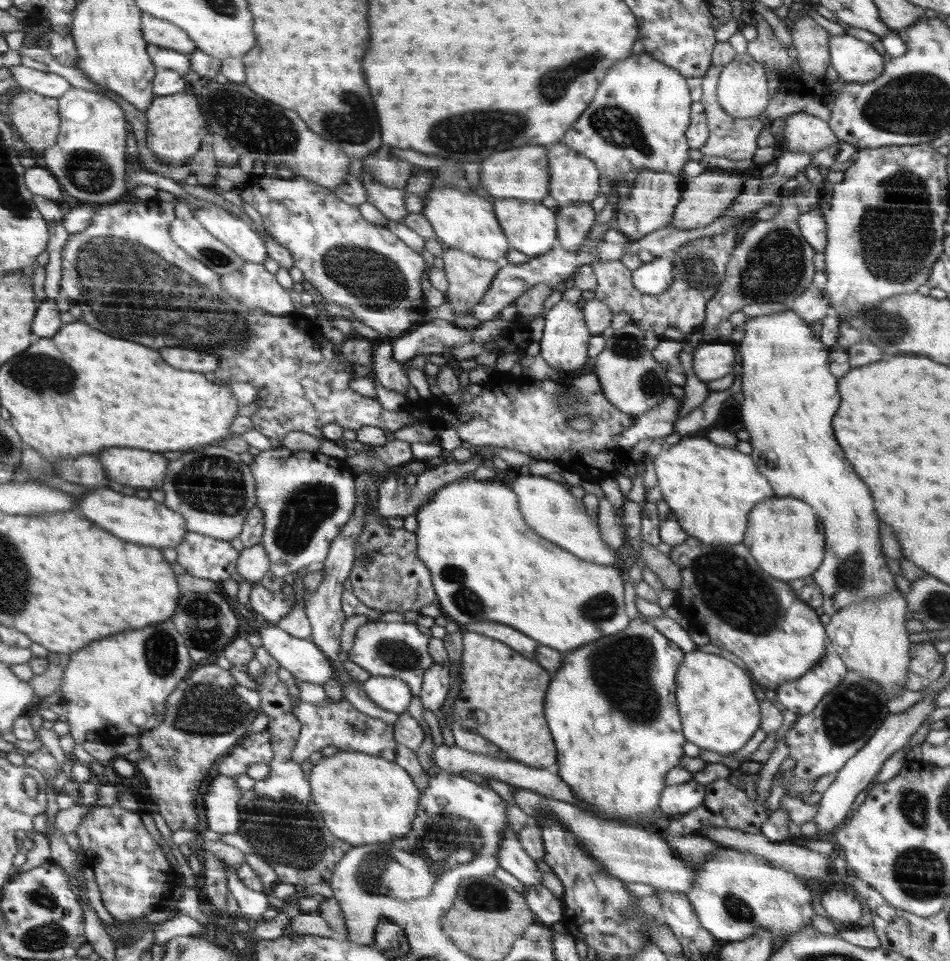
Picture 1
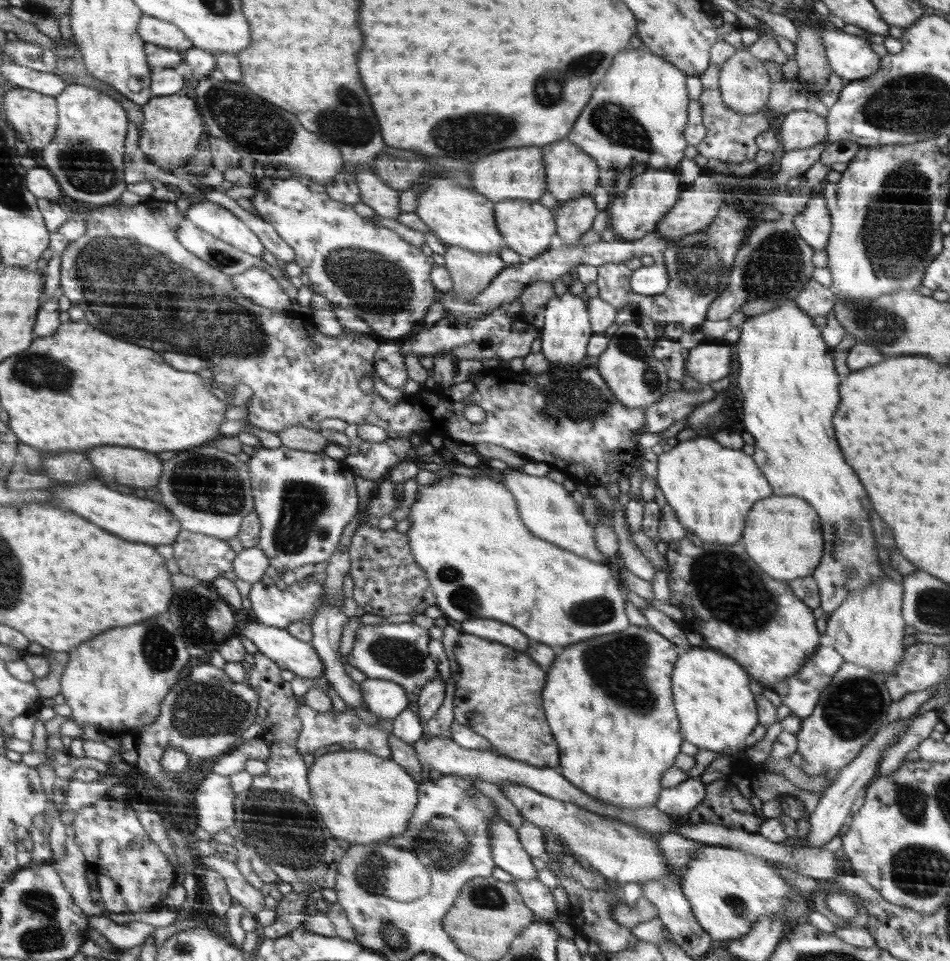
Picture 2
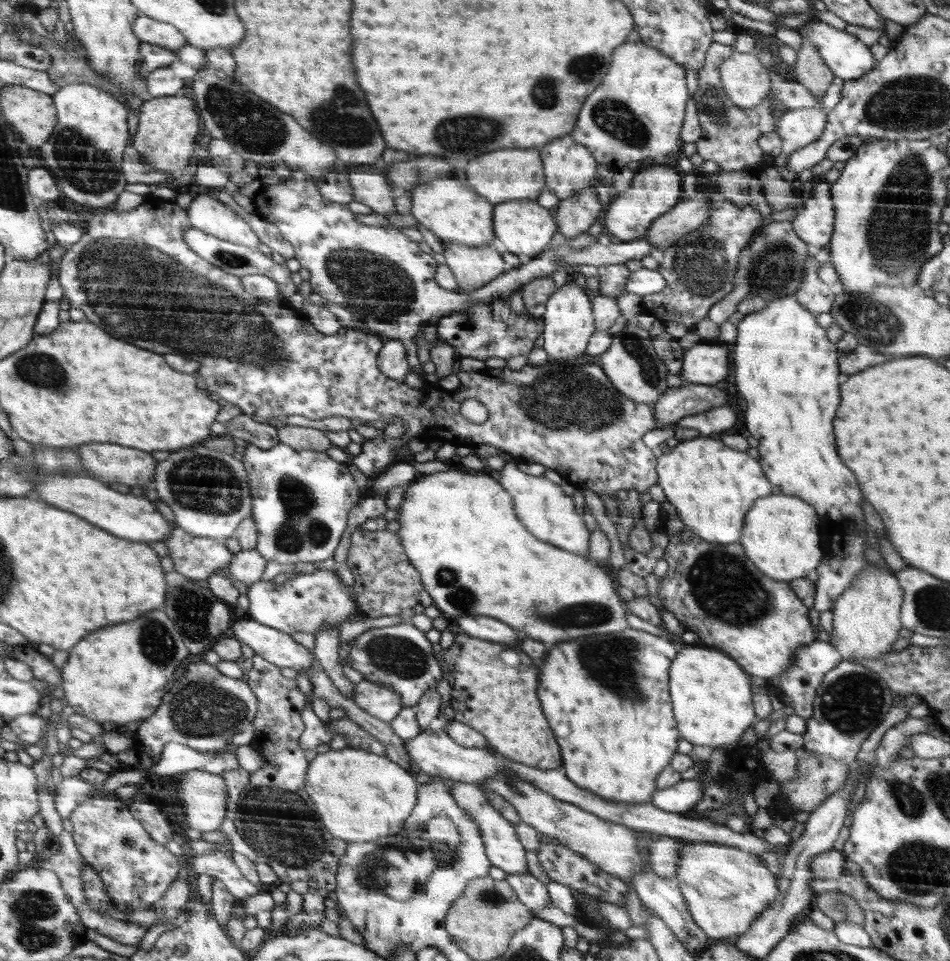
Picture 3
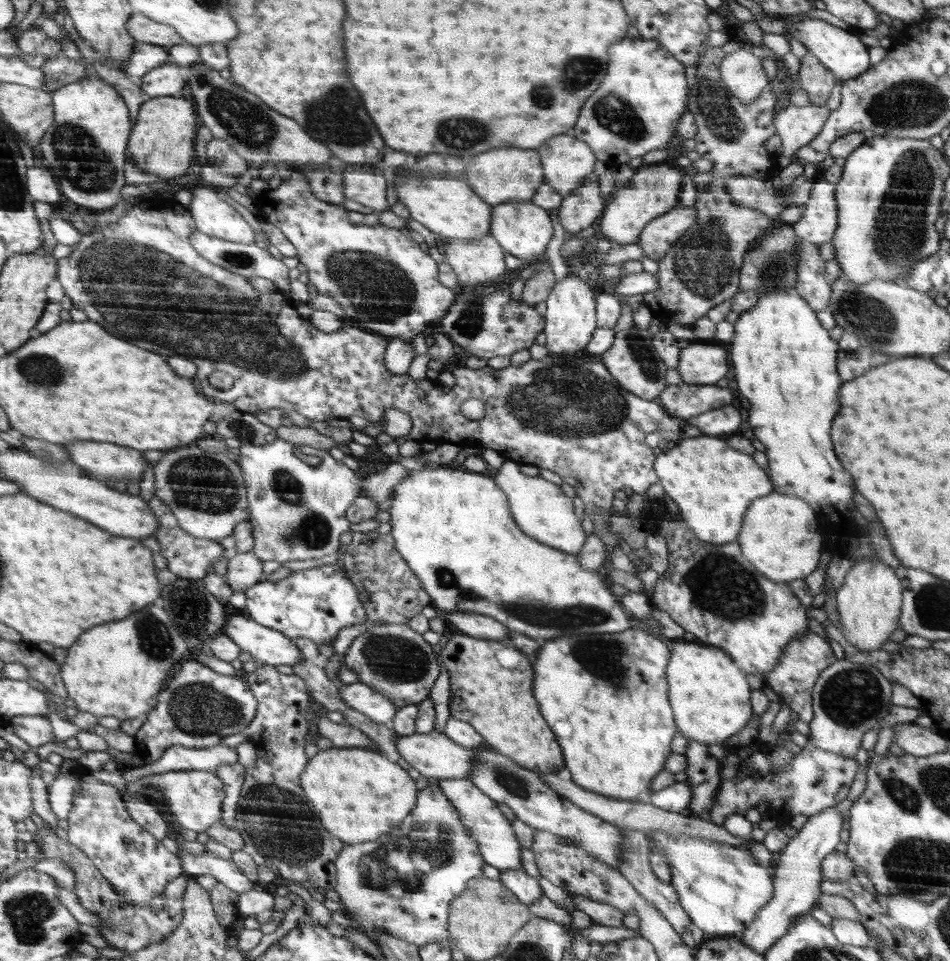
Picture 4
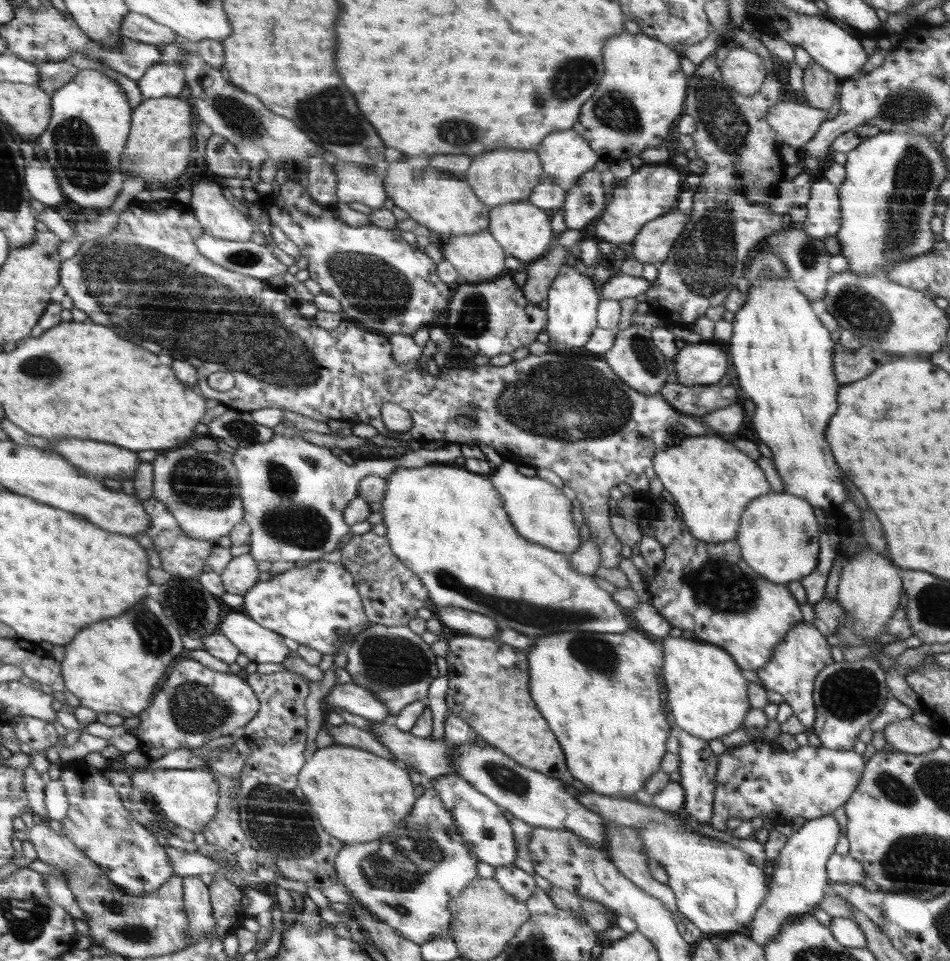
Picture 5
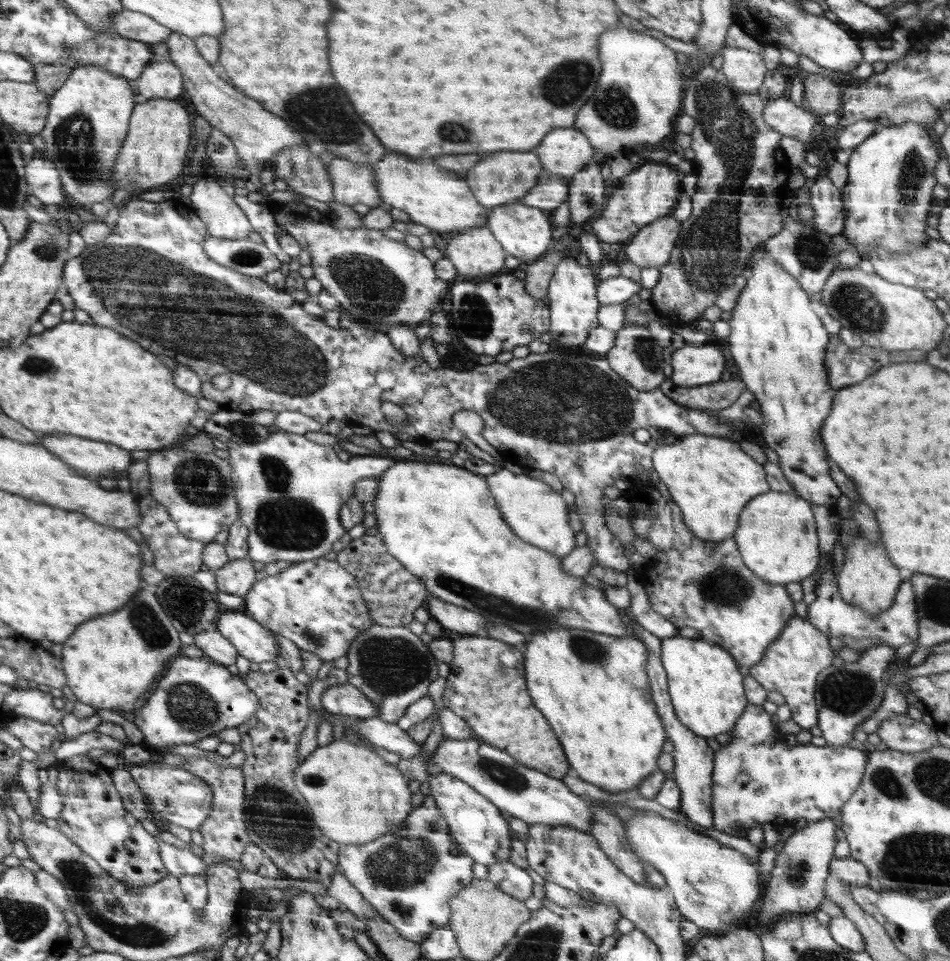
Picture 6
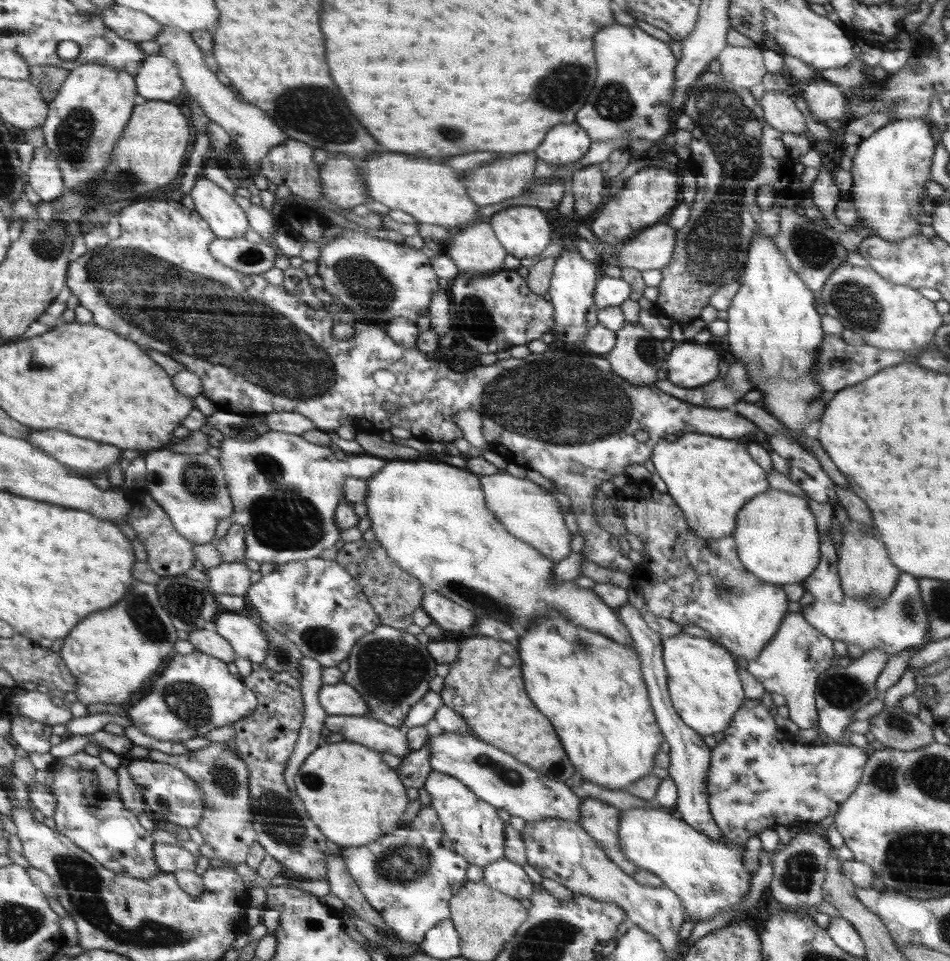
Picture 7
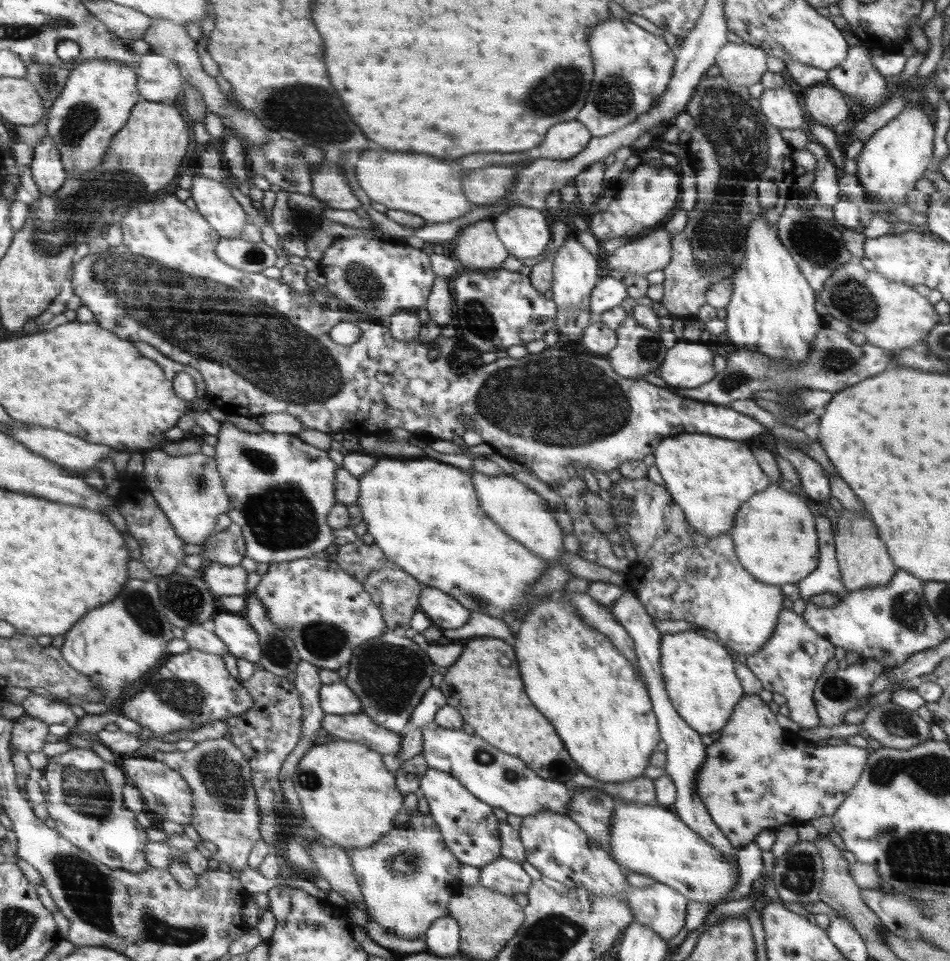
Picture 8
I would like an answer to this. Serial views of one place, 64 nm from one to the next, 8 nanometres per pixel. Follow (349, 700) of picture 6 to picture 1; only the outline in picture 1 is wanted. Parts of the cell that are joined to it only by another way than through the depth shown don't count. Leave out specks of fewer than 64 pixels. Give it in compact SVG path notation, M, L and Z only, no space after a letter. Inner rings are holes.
M371 676L362 686L368 699L382 711L396 715L407 711L412 698L411 691L398 678Z

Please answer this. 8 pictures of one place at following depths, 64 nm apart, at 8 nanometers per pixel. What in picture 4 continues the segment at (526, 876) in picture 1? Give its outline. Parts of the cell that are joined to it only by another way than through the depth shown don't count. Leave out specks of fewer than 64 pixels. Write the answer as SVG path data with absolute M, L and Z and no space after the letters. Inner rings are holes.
M467 778L439 779L438 786L447 796L448 802L451 802L452 806L456 808L464 829L469 831L471 838L475 839L476 844L480 846L480 854L483 855L486 864L490 864L500 871L522 868L520 855L522 855L523 848L520 842L516 841L511 823L498 809L495 799L484 794L484 791L476 787L475 783L470 782Z

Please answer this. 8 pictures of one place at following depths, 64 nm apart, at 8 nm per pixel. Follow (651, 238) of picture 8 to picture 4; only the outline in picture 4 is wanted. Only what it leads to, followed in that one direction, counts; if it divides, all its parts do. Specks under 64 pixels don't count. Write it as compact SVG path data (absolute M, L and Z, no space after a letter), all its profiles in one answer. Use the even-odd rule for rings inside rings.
M678 206L675 210L657 217L639 235L640 249L643 256L652 258L657 263L685 234L696 221L696 206Z

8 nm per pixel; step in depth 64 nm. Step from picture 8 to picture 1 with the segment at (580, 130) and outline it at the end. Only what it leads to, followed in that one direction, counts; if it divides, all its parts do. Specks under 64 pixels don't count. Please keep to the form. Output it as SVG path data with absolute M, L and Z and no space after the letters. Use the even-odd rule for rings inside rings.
M564 142L546 148L551 167L550 196L559 207L591 203L600 193L596 163Z

